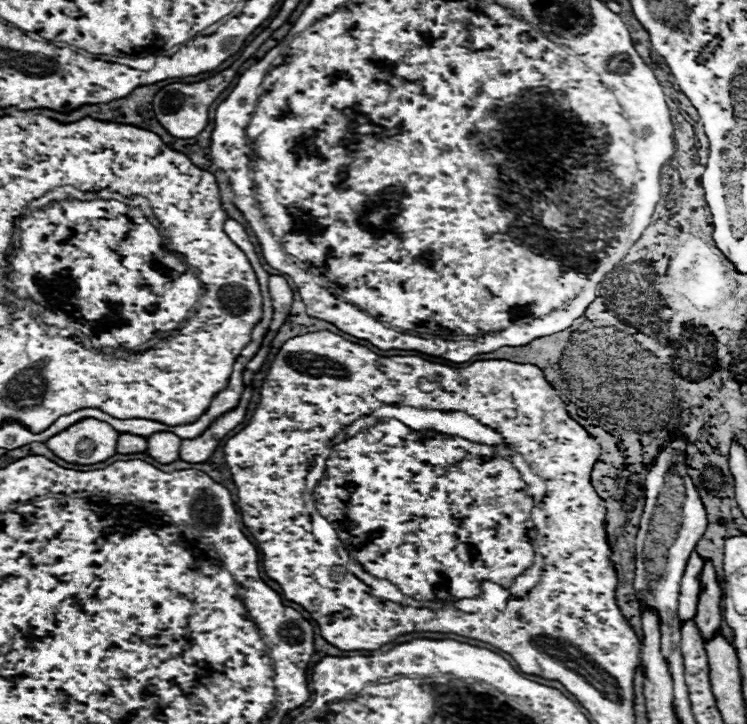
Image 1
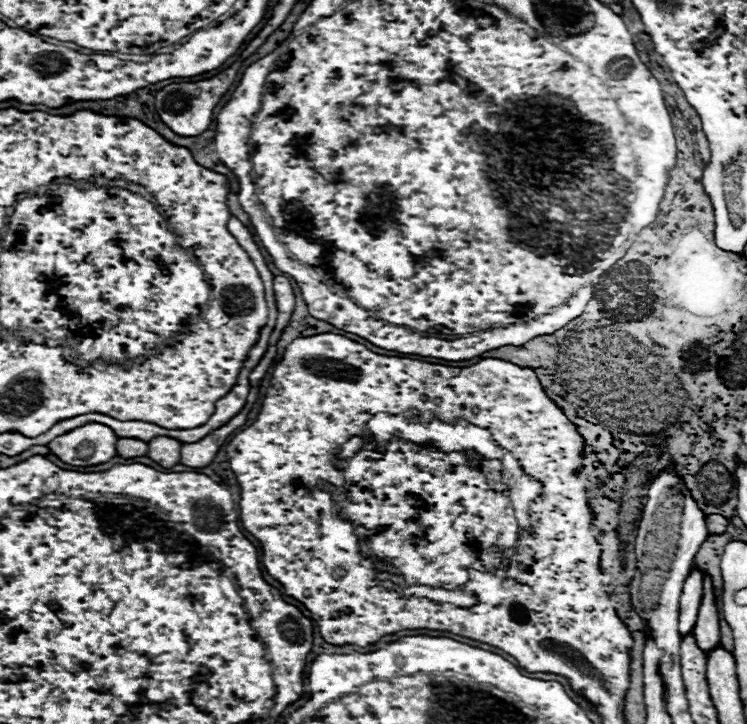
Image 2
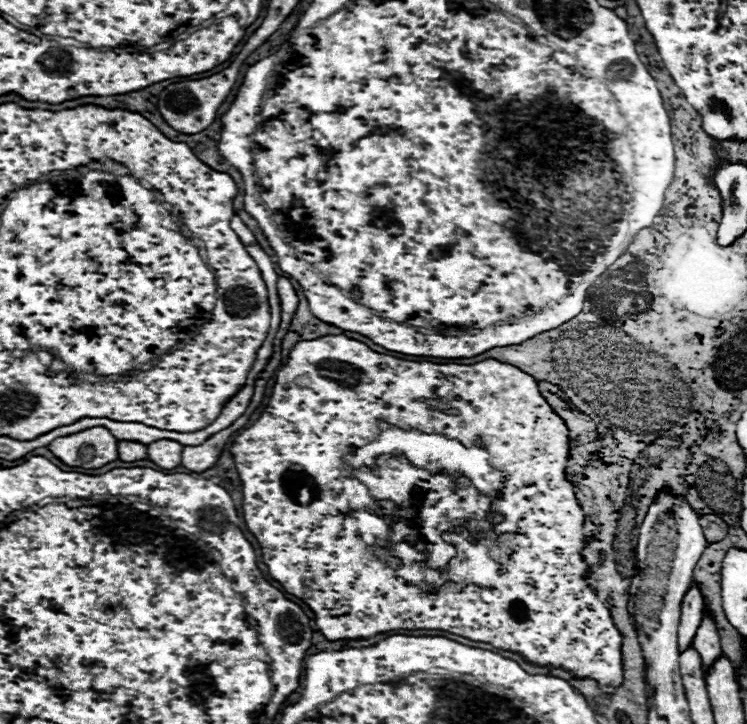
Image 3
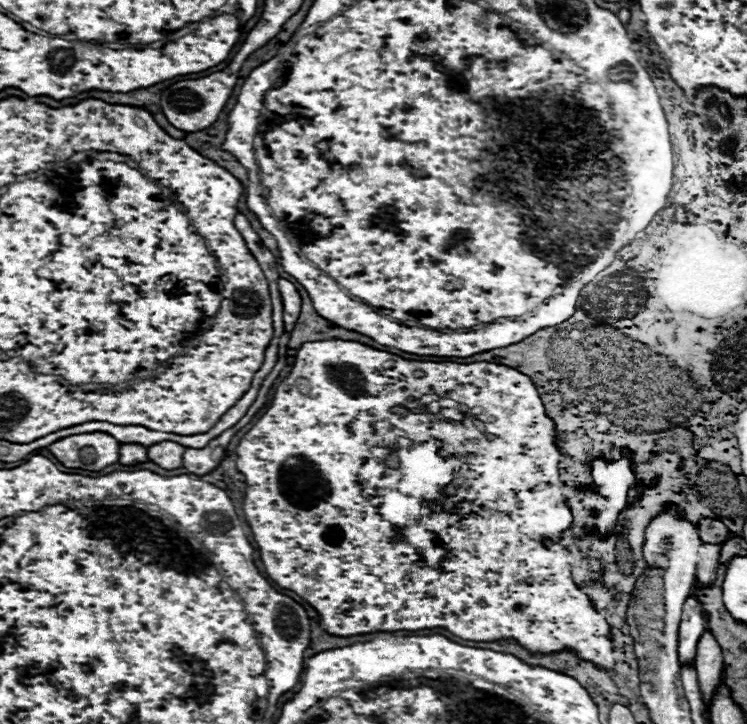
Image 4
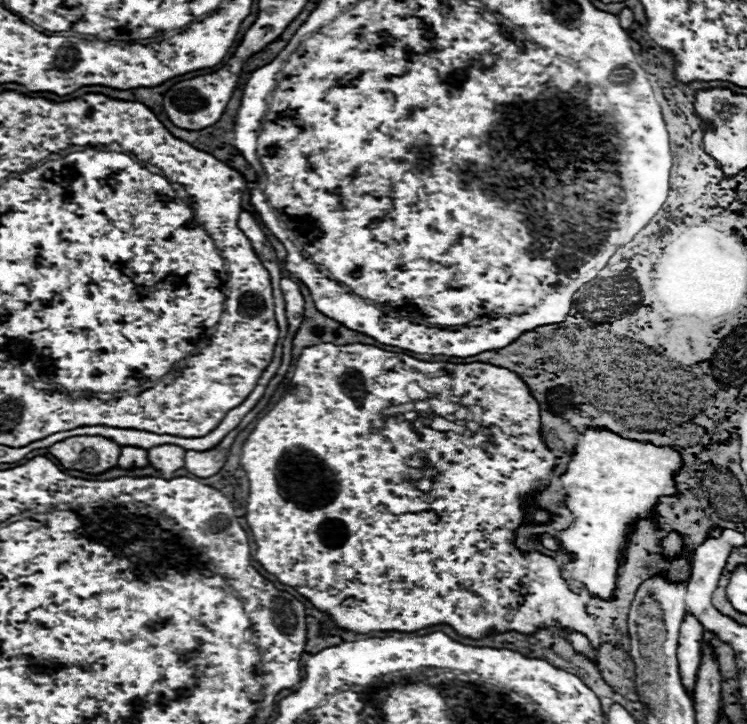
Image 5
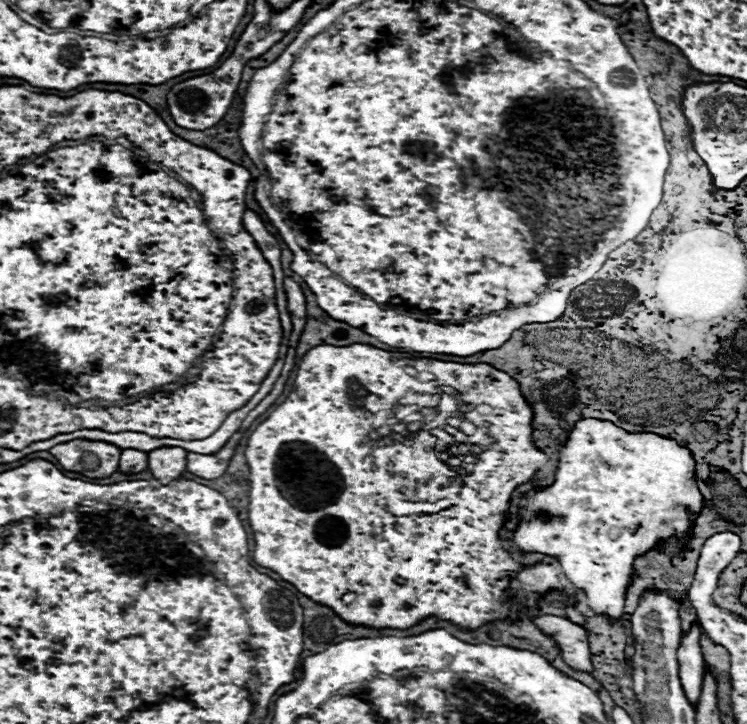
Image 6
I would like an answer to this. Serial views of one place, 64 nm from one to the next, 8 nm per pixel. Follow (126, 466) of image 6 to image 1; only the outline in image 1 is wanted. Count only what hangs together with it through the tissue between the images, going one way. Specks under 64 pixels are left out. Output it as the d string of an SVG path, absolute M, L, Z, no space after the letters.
M118 436L116 450L120 454L138 454L146 452L146 440L142 436Z

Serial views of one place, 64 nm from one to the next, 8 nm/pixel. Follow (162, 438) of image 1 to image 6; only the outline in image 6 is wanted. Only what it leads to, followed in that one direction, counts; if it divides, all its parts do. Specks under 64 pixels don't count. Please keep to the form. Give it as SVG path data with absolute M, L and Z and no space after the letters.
M158 448L156 452L148 452L148 470L162 484L170 484L186 470L186 454L182 448Z

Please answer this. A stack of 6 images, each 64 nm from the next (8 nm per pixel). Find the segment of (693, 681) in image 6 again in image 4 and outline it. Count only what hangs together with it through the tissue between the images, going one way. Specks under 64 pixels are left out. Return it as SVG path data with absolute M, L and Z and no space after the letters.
M688 598L682 612L680 632L678 632L678 658L680 664L694 664L696 658L696 646L706 628L706 620L702 618L700 604L696 598Z

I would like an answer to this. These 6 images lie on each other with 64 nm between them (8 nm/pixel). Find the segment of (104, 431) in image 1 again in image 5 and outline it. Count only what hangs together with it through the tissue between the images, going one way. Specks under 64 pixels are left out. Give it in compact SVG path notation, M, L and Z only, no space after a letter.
M74 436L48 448L48 452L68 470L102 474L118 466L120 446L102 436Z

